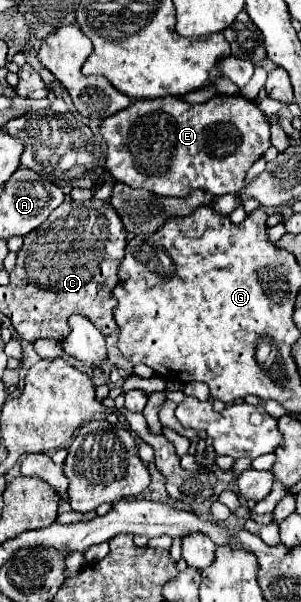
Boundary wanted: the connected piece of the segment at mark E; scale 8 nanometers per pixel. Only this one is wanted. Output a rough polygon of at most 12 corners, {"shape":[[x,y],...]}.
{"shape":[[242,95],[136,99],[100,123],[110,175],[238,193],[270,147]]}

